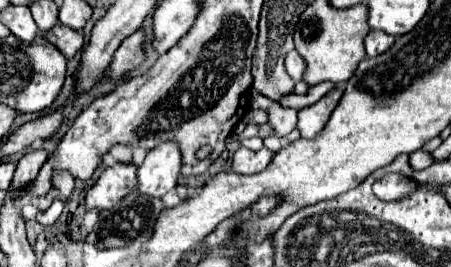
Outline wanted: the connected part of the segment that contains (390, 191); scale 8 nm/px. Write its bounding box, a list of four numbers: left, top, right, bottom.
[373,174,419,202]

